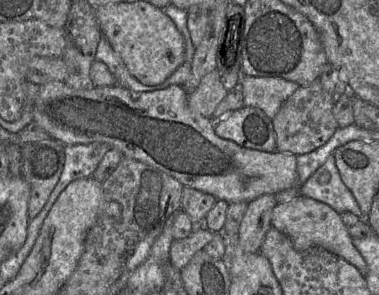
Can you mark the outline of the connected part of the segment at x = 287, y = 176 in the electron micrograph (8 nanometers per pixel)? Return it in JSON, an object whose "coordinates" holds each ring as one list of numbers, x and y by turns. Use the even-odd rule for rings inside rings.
{"coordinates":[[51,81,39,86,39,91,35,97,34,110,33,110,33,122,43,128,52,139,64,144,91,144,91,143,103,143,109,145,111,148,119,150,124,157,137,160,147,165,153,166,166,174,172,176,179,181,183,186,190,187,204,193,214,196,217,200,222,200,230,203,236,202,250,202,264,194,276,194,286,189,293,187,300,187,297,173,297,158,290,153,282,153,278,150,274,152,264,152,254,149,245,148,237,143,220,138,215,132,215,121,212,118,205,118,204,116,193,112,188,107,188,94,185,92,182,86,175,84,169,85,164,89,158,89,148,92,136,92,129,88,115,85,94,87,92,89,77,90,66,82]]}

